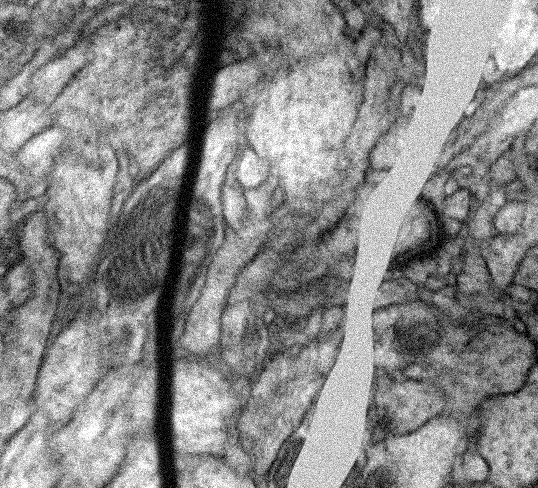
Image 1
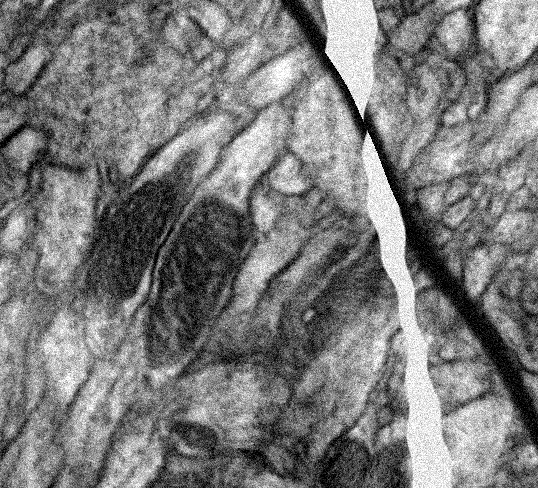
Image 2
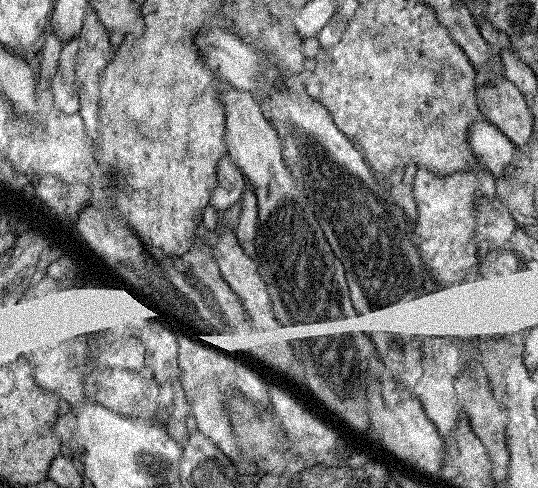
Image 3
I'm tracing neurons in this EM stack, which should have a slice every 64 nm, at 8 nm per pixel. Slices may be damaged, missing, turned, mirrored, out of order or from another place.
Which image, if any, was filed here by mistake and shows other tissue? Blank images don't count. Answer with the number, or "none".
none

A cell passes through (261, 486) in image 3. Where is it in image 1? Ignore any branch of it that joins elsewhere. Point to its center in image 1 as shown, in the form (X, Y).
(235, 456)

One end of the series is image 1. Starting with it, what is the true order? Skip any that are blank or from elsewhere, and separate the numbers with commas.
1, 2, 3

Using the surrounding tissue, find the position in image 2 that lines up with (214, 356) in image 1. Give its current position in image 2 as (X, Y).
(243, 357)

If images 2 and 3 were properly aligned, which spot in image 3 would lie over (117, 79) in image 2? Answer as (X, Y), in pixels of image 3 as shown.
(399, 66)

